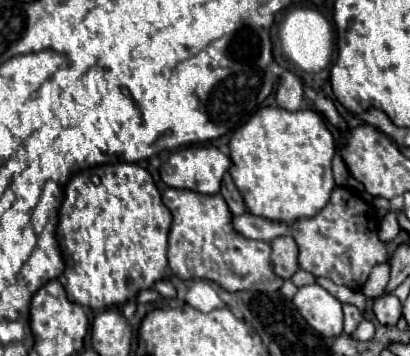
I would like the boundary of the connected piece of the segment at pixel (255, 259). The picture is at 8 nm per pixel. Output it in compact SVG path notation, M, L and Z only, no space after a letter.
M168 188L162 198L172 214L172 226L168 234L168 266L176 278L212 280L228 292L280 290L284 280L274 274L270 244L264 240L246 240L244 236L238 236L230 224L232 212L222 196L204 196L190 190Z

